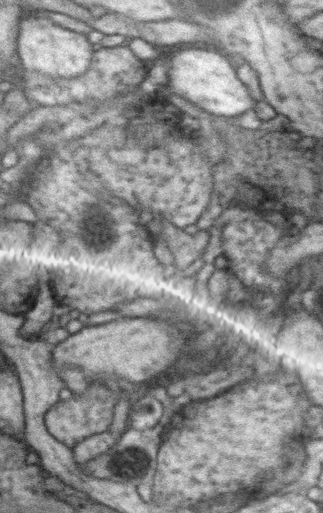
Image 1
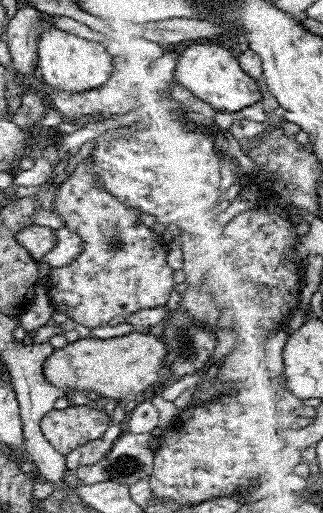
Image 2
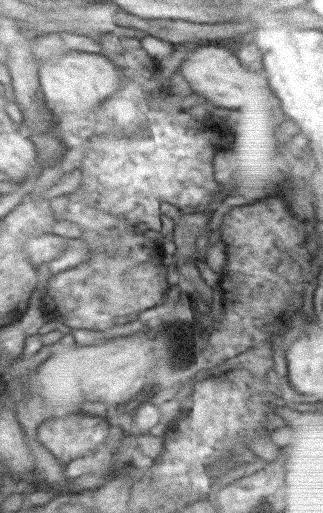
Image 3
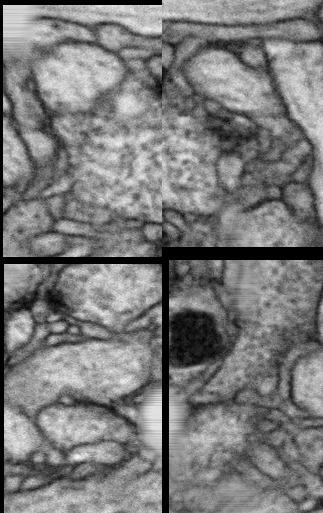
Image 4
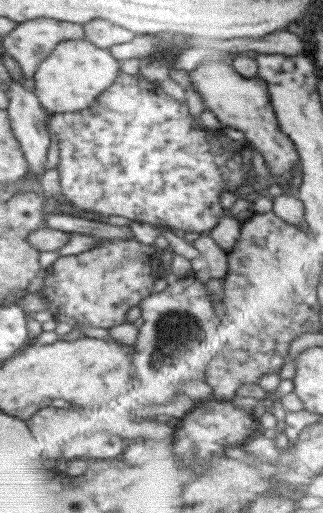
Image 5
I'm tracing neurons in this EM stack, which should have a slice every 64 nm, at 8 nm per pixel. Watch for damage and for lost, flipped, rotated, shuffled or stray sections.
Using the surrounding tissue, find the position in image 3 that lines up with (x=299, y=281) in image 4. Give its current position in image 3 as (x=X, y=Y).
(x=295, y=264)

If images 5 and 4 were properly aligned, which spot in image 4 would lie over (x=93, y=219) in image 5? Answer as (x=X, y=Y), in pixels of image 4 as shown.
(x=104, y=223)

